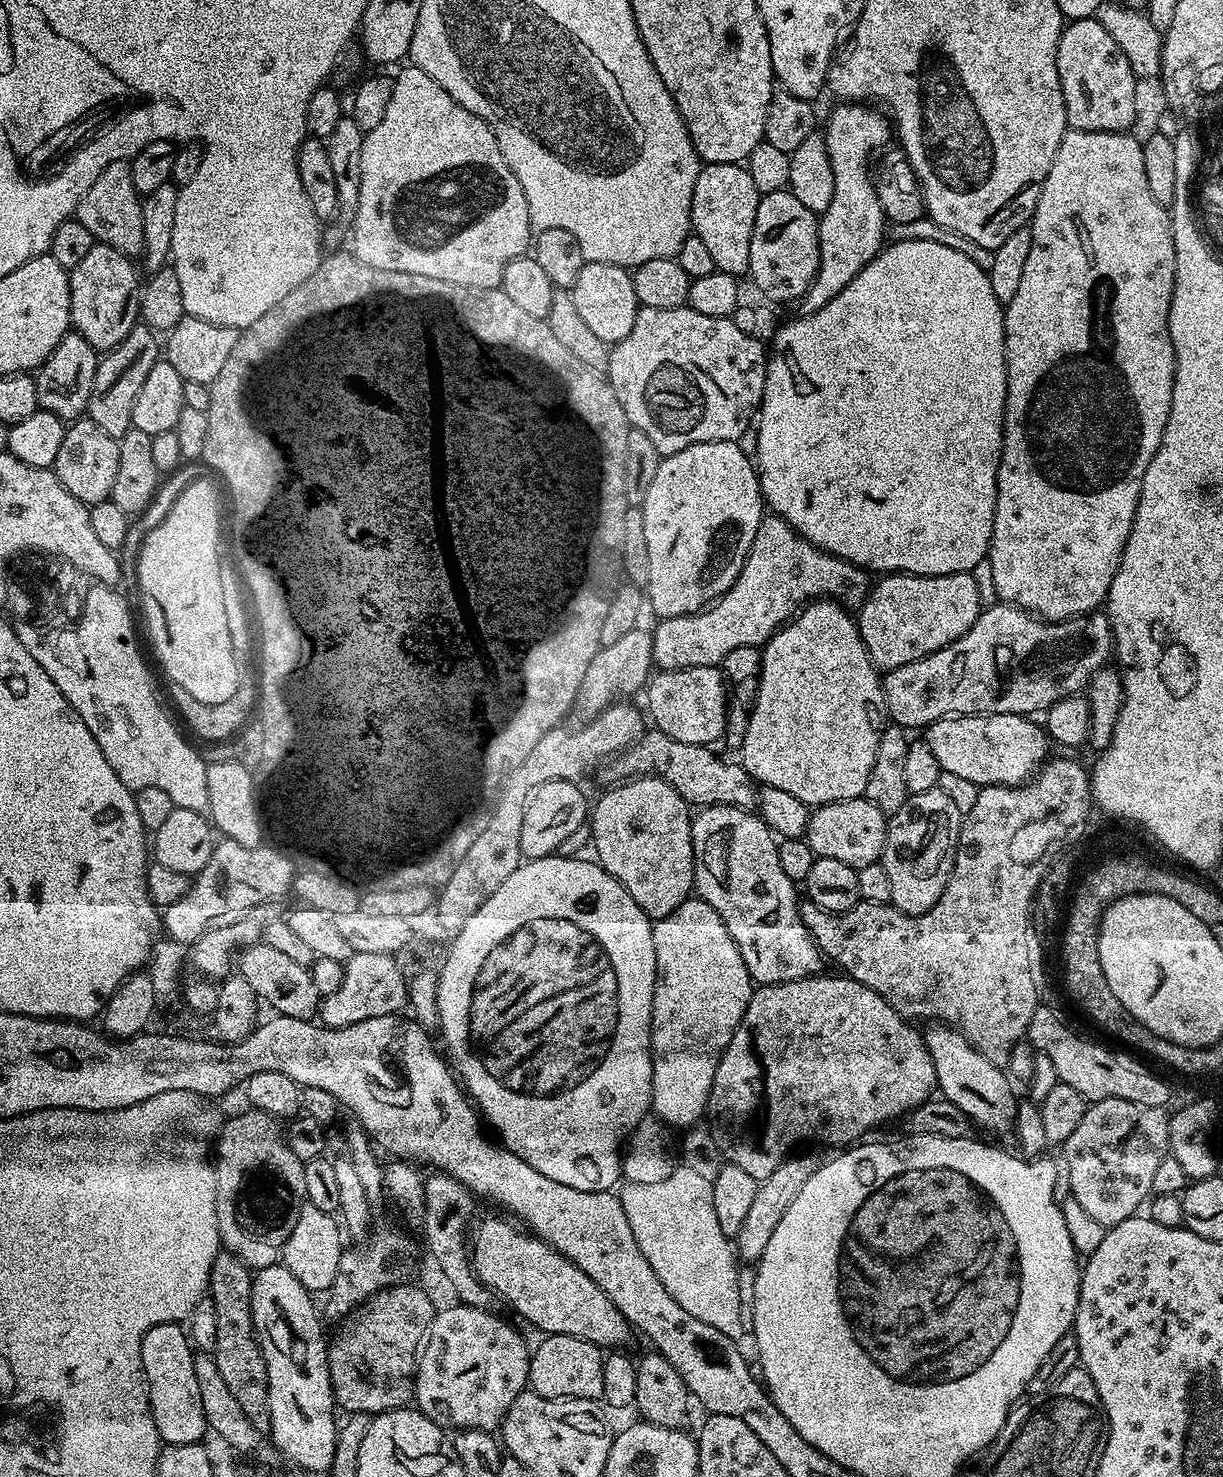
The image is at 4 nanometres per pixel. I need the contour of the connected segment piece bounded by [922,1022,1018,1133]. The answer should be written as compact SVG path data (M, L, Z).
M939 1022L925 1028L928 1029L923 1029L922 1035L934 1062L939 1095L958 1106L975 1127L977 1124L988 1132L1011 1133L1016 1122L1018 1097L1012 1093L1014 1084L1008 1072L994 1066L994 1062L983 1056L958 1029Z

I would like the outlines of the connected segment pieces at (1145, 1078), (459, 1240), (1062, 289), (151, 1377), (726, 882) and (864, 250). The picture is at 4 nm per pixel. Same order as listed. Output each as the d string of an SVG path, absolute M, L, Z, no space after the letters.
M1041 1006L1034 1010L1034 1018L1030 1018L1027 1039L1030 1041L1036 1052L1046 1054L1050 1062L1054 1062L1054 1070L1059 1083L1066 1086L1074 1086L1078 1094L1084 1096L1085 1101L1095 1102L1105 1100L1106 1098L1122 1098L1126 1102L1134 1102L1142 1106L1154 1106L1155 1108L1164 1108L1168 1100L1168 1084L1160 1076L1155 1076L1144 1064L1139 1064L1135 1060L1135 1055L1127 1051L1115 1052L1112 1048L1107 1048L1104 1044L1099 1044L1096 1040L1091 1040L1088 1036L1083 1036L1066 1017L1060 1012L1055 1012L1052 1008Z
M433 1171L432 1177L425 1179L424 1183L424 1244L428 1252L440 1263L448 1284L457 1292L459 1303L469 1304L471 1308L488 1308L493 1293L485 1288L484 1283L472 1272L470 1252L466 1247L466 1233L473 1223L472 1203L474 1197L464 1185L459 1184L446 1172Z
M1069 130L1065 132L1062 142L1058 146L1058 154L1054 154L1054 166L1050 166L1050 174L1046 174L1043 184L1039 185L1040 197L1036 208L1032 211L1030 231L1032 241L1030 242L1030 254L1027 255L1026 266L1023 267L1022 278L1019 281L1017 294L1004 308L1004 361L1008 371L1008 393L1006 394L1006 406L1004 407L1004 445L1000 451L1000 465L998 466L998 478L996 479L996 505L994 506L994 530L992 541L988 547L986 557L986 568L992 571L992 584L1001 601L1005 604L1014 604L1017 608L1042 620L1049 622L1063 622L1073 620L1075 616L1086 616L1090 612L1097 611L1107 601L1108 591L1114 582L1114 574L1120 565L1120 559L1124 553L1126 542L1130 538L1130 530L1134 522L1134 514L1138 506L1138 498L1142 490L1142 478L1146 474L1146 466L1154 458L1158 446L1162 442L1162 434L1166 430L1166 422L1172 405L1172 391L1176 381L1176 351L1170 338L1168 319L1170 318L1170 306L1172 305L1172 291L1176 281L1176 259L1174 258L1174 234L1172 233L1172 218L1169 209L1159 204L1150 194L1150 186L1146 182L1146 169L1142 163L1142 143L1135 140L1128 132L1081 132Z
M179 1323L156 1324L142 1338L144 1383L148 1385L148 1401L164 1444L198 1444L209 1427L202 1410L201 1395L195 1377L195 1355L190 1337Z
M710 804L697 812L700 813L692 816L692 887L695 895L710 905L718 918L722 918L726 930L730 930L730 938L734 938L742 954L742 962L746 962L746 970L753 981L763 986L817 975L822 965L820 949L812 941L812 935L800 917L797 885L786 878L786 873L778 863L777 837L759 815L747 808Z
M840 102L835 106L837 108L828 116L828 125L825 128L823 125L822 128L822 135L830 154L830 166L834 166L834 198L830 198L830 206L826 206L826 210L818 220L820 225L820 265L814 282L808 288L808 293L802 298L805 313L816 312L822 306L826 306L826 302L830 302L830 298L838 298L838 294L842 294L842 290L846 290L846 286L850 286L852 279L880 253L880 249L885 243L886 217L882 210L882 202L878 202L870 164L868 168L868 159L871 158L875 148L883 149L885 147L883 144L888 139L893 139L893 129L889 125L887 128L884 124L872 124L871 114L863 112L860 109L863 107L853 106L848 102Z

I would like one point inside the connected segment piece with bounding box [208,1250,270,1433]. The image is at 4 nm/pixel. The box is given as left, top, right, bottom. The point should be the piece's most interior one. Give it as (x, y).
(238, 1356)

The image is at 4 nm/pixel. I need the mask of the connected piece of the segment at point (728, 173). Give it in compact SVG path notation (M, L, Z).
M704 164L701 167L692 195L692 232L702 238L710 258L714 258L716 271L737 278L747 273L754 214L758 210L760 197L747 167L740 164Z

